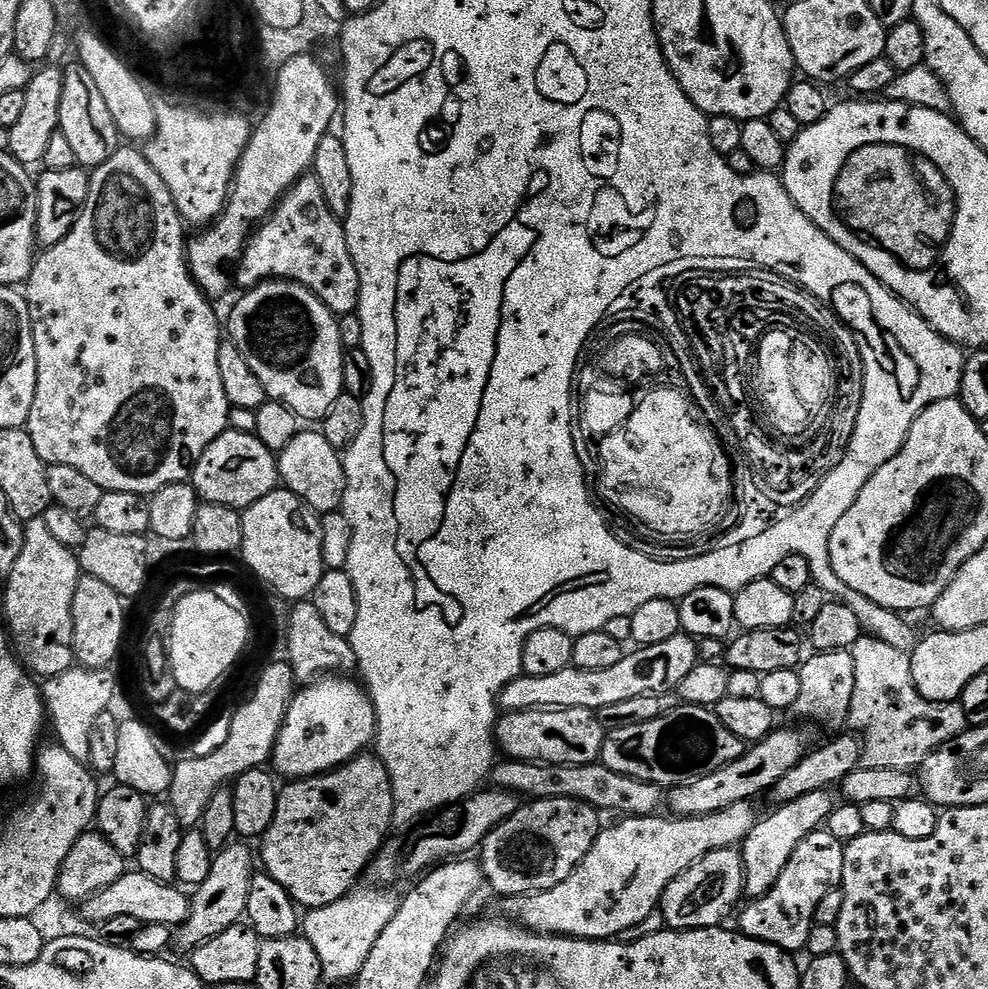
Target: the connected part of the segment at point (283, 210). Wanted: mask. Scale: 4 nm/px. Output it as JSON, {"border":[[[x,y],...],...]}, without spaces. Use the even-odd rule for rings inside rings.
{"border":[[[315,174],[301,176],[282,197],[275,212],[248,237],[234,277],[244,290],[274,279],[305,284],[337,317],[351,316],[360,307],[358,266],[350,258],[341,217],[326,206],[326,197]]]}

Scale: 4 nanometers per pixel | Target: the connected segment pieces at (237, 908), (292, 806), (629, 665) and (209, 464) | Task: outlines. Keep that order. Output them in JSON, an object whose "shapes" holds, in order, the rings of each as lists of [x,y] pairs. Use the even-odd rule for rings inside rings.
{"shapes":[[[[229,843],[213,855],[206,882],[202,882],[195,889],[196,897],[194,895],[191,897],[186,922],[179,925],[174,932],[175,947],[180,947],[184,954],[191,954],[198,946],[210,942],[210,938],[218,938],[222,930],[230,930],[230,926],[245,919],[254,869],[252,869],[252,852],[244,844],[247,843]]],[[[361,754],[333,772],[310,776],[307,780],[294,780],[287,786],[289,788],[279,789],[274,822],[270,822],[268,831],[262,837],[263,871],[292,895],[301,909],[330,906],[330,902],[338,902],[357,887],[356,879],[367,873],[372,859],[389,839],[388,827],[393,827],[396,810],[390,774],[375,755]]],[[[687,634],[658,642],[658,646],[637,647],[636,652],[629,651],[622,662],[609,666],[606,670],[582,670],[567,668],[558,670],[558,674],[545,676],[521,675],[500,691],[499,707],[505,713],[535,712],[553,708],[591,708],[599,710],[614,706],[629,698],[639,698],[641,694],[666,694],[676,692],[682,678],[694,670],[700,660],[696,649],[697,641]]],[[[224,432],[198,458],[190,481],[197,497],[205,504],[221,504],[237,510],[249,508],[258,498],[276,491],[281,483],[277,453],[271,452],[255,434]]]]}

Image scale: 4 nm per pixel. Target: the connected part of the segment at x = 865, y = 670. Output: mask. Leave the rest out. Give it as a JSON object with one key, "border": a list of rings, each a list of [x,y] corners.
{"border":[[[863,634],[850,651],[854,658],[854,698],[850,698],[846,724],[862,741],[863,767],[903,772],[919,769],[930,753],[969,727],[964,708],[958,702],[930,702],[918,694],[909,653]]]}

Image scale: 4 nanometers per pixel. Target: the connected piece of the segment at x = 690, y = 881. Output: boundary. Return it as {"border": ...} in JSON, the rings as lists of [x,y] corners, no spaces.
{"border":[[[723,848],[703,856],[690,870],[675,879],[663,892],[660,911],[673,931],[719,927],[744,896],[744,857],[734,848]]]}

